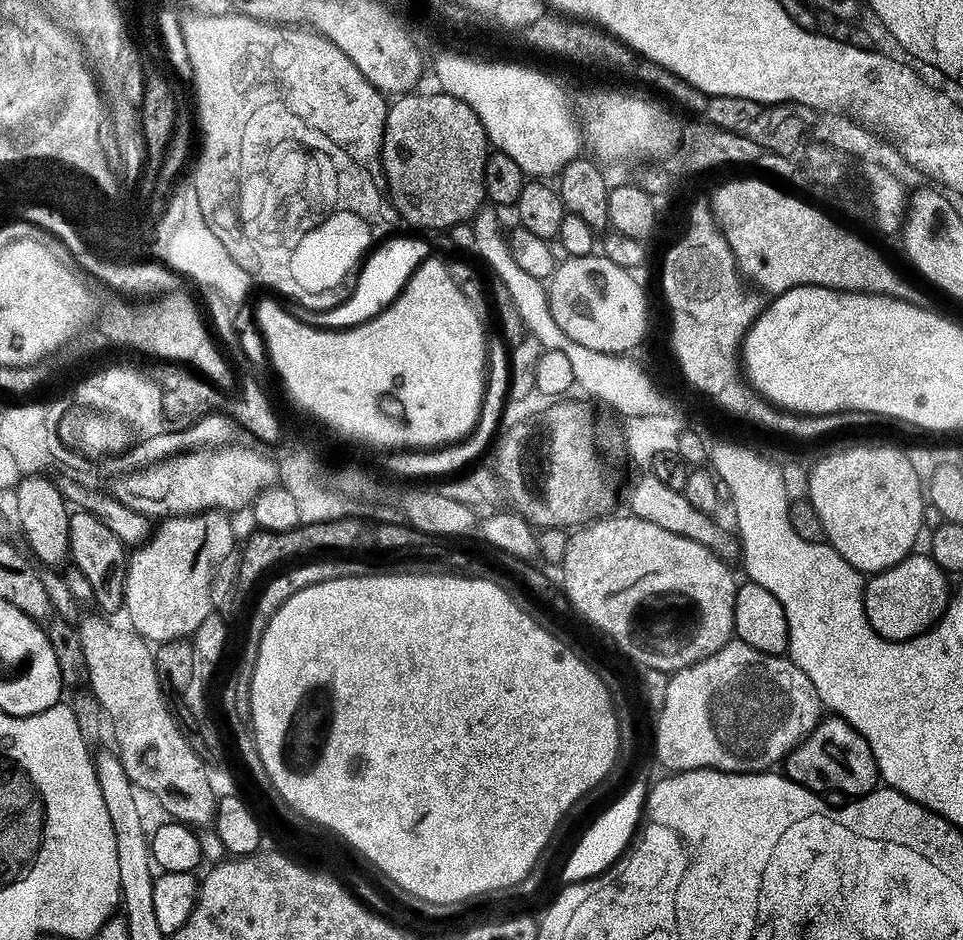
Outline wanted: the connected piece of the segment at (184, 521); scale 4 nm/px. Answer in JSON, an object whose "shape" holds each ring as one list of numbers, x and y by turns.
{"shape":[[207,511,170,516,155,525,147,541,126,560,122,608,128,611,127,623,132,631,148,642,182,640,191,637,204,619,213,615,212,580,232,547,233,552,237,547,232,519,224,511]]}

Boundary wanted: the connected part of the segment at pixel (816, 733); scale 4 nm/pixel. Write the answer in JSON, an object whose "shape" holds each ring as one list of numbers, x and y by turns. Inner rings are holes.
{"shape":[[828,714,782,761,783,775,817,794,841,792,844,798,867,796,878,786,876,759,870,746,858,742,855,730,839,716]]}

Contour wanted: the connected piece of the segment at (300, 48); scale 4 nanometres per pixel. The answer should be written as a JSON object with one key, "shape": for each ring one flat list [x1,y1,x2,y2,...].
{"shape":[[235,10,228,12,192,12,180,21,186,50,192,67,190,84,196,87,195,115,224,116,220,104,236,104,232,112,248,112,254,116,268,104,280,104,292,108,292,116,308,120,316,132,327,137,332,145,348,152,368,158,373,166,374,158,380,155,384,141,384,127,388,117,389,101,386,96,370,84,358,67,332,42,306,27,268,24,252,17,241,16]]}

